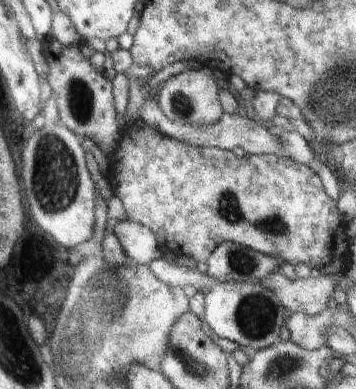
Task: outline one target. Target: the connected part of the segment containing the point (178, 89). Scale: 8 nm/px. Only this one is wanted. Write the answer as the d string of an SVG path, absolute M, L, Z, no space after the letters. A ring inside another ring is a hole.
M207 67L195 70L187 70L181 72L172 78L168 78L163 82L161 89L157 95L157 101L163 113L166 114L171 121L178 124L191 124L194 126L212 126L215 125L224 114L221 102L220 87L215 83L213 72Z

